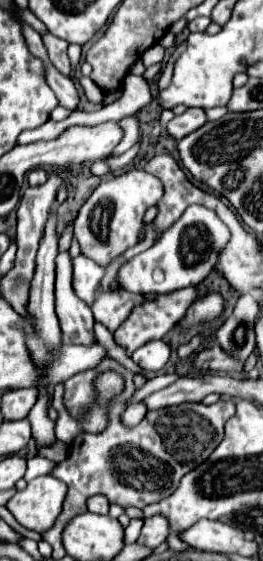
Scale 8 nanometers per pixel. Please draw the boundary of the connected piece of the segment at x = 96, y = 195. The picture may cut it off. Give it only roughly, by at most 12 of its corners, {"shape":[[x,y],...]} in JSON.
{"shape":[[102,182],[78,210],[82,254],[108,266],[138,242],[162,182]]}

